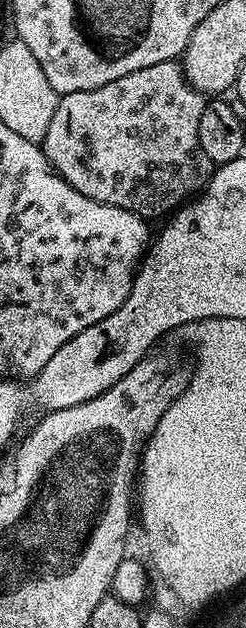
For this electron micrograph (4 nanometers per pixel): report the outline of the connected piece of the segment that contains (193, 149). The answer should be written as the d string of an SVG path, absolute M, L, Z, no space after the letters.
M177 61L152 64L152 68L140 68L140 72L128 72L128 76L120 76L120 80L112 80L100 88L61 95L56 112L52 112L52 124L48 124L48 132L43 136L40 145L42 151L46 153L46 158L53 164L54 171L68 184L72 184L76 192L100 204L124 208L142 218L153 220L157 214L169 215L177 211L187 200L193 199L210 181L210 175L216 169L215 163L210 162L208 156L204 156L204 148L200 148L200 112L204 112L207 101L207 95L200 93L186 81L182 67Z

